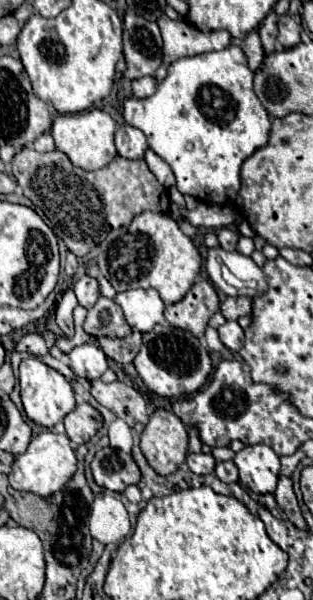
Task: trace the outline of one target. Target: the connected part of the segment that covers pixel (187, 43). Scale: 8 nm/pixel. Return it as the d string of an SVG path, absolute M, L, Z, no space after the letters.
M161 16L159 20L159 28L163 34L163 52L165 52L165 64L155 72L155 80L157 84L165 78L167 66L181 58L181 56L193 56L193 54L201 54L201 52L211 52L211 50L221 50L223 46L231 46L237 44L241 40L231 38L225 30L211 30L211 32L203 32L195 26L189 28L187 22L173 22L167 16Z

